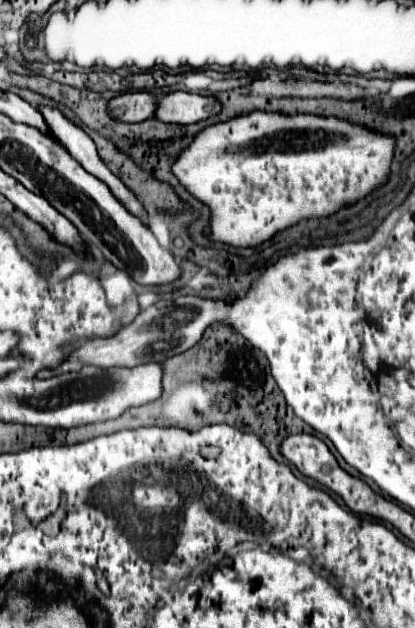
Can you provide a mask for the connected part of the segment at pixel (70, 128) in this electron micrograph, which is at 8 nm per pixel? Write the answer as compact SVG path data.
M39 105L37 111L43 115L49 131L59 139L59 143L65 143L65 147L73 155L73 159L77 159L81 163L81 167L85 167L85 171L89 171L91 175L105 181L109 185L109 189L113 191L113 195L117 195L117 199L123 199L123 203L129 207L129 211L133 211L133 215L137 215L145 223L147 213L145 213L143 205L123 185L123 181L107 169L107 165L101 161L101 157L97 153L93 139L81 127L77 127L73 121L69 121L59 109Z

